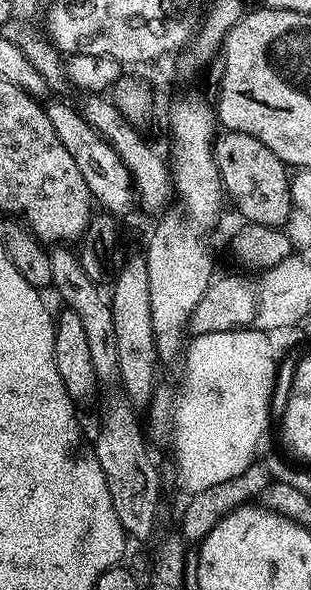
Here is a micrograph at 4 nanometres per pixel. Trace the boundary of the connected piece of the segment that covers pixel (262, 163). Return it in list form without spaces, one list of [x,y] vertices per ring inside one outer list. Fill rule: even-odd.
[[[224,131],[215,138],[215,161],[226,199],[235,203],[244,221],[282,229],[293,213],[288,165],[253,134]]]

